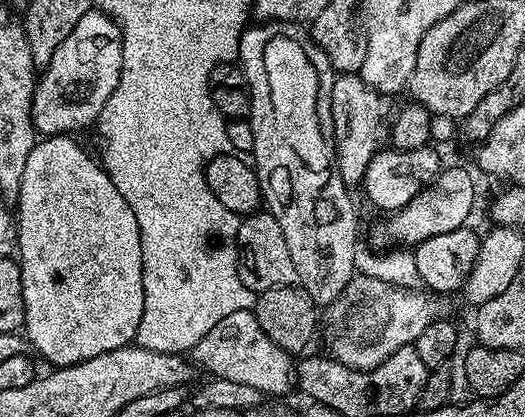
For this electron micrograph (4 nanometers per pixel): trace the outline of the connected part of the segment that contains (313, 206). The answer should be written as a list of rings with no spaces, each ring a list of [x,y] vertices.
[[[271,20],[269,22],[258,22],[247,27],[243,31],[238,43],[237,63],[240,65],[243,74],[246,76],[246,86],[250,90],[250,106],[248,119],[252,126],[255,145],[262,148],[262,168],[264,175],[261,177],[262,194],[264,197],[265,211],[270,212],[280,222],[280,230],[284,230],[284,242],[288,242],[288,250],[292,253],[292,262],[296,266],[298,284],[308,292],[318,306],[324,304],[333,305],[343,290],[348,286],[351,278],[355,276],[354,249],[359,247],[358,240],[358,212],[354,209],[354,200],[350,197],[351,189],[340,176],[338,163],[336,162],[336,150],[334,149],[334,131],[332,130],[332,86],[336,75],[334,67],[330,65],[328,54],[320,45],[315,42],[314,37],[301,23],[293,20]]]

